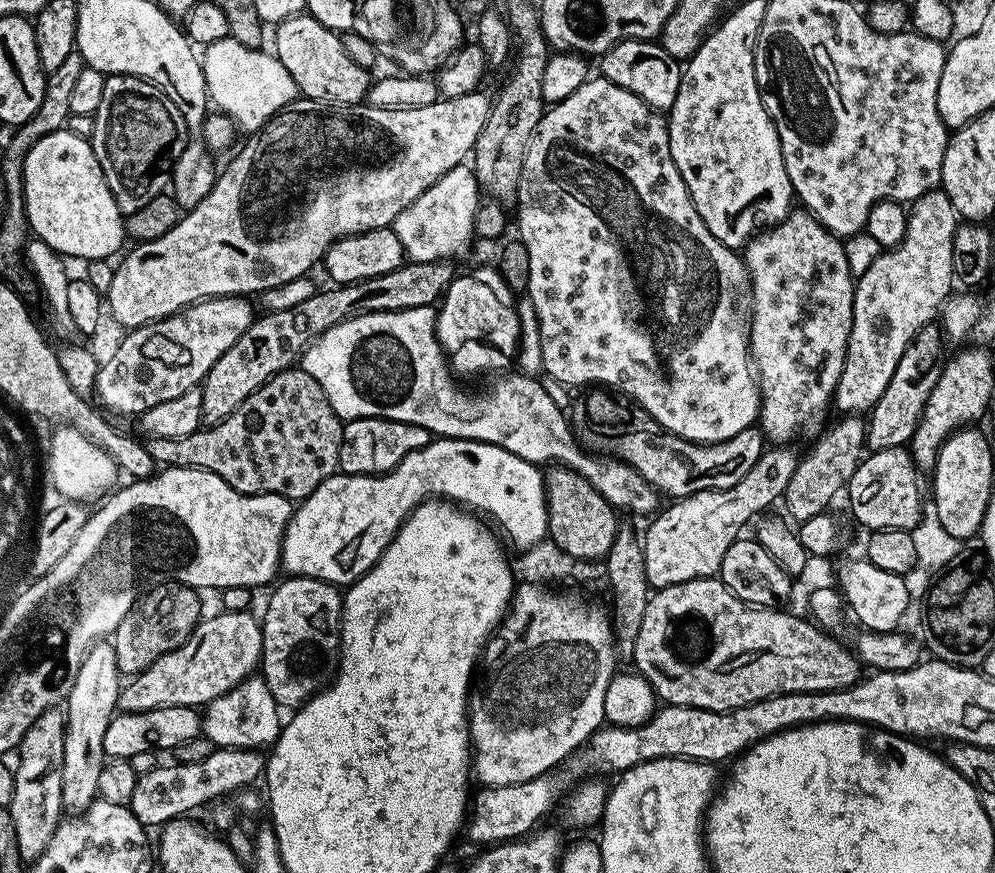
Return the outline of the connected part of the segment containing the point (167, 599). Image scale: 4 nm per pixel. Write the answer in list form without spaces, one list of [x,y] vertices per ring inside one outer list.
[[[159,582],[152,589],[145,591],[118,622],[116,631],[112,633],[110,642],[114,646],[114,658],[118,660],[121,677],[131,678],[144,672],[162,654],[170,654],[196,629],[202,619],[200,613],[201,593],[195,588],[175,582]]]

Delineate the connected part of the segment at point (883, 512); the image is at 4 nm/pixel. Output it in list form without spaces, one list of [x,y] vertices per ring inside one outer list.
[[[907,447],[882,449],[881,452],[865,455],[846,485],[853,518],[867,530],[916,530],[924,512],[920,479],[922,473]]]

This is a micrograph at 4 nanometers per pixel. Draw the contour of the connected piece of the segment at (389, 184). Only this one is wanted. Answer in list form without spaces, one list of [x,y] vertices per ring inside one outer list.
[[[484,90],[462,94],[458,98],[441,98],[430,106],[398,110],[378,110],[367,106],[329,106],[327,103],[307,98],[293,100],[287,115],[273,116],[258,134],[249,135],[245,139],[248,141],[241,146],[240,153],[217,175],[210,194],[206,194],[206,198],[202,198],[193,208],[187,209],[170,231],[162,234],[162,238],[146,240],[132,246],[132,249],[131,247],[127,249],[128,257],[121,264],[115,265],[114,282],[110,282],[110,290],[106,294],[107,311],[110,316],[112,312],[113,318],[124,327],[124,330],[131,330],[141,328],[143,324],[152,324],[155,320],[165,320],[166,317],[173,316],[200,300],[207,300],[213,296],[247,297],[252,294],[248,292],[264,292],[267,288],[280,288],[283,284],[306,275],[315,264],[317,267],[323,261],[330,245],[343,236],[356,236],[359,232],[395,225],[398,214],[402,214],[402,210],[406,210],[410,202],[426,194],[426,190],[434,186],[434,182],[438,182],[442,174],[465,163],[473,155],[478,134],[482,134],[482,126],[486,126],[486,118],[490,118],[492,102],[493,97],[487,96]]]

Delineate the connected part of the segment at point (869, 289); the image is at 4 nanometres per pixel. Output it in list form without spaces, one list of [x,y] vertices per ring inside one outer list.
[[[942,188],[924,192],[911,203],[907,230],[902,242],[892,249],[881,251],[866,273],[857,277],[854,318],[847,344],[847,356],[833,396],[834,406],[840,410],[839,413],[869,413],[884,394],[902,354],[917,332],[937,319],[944,301],[952,294],[952,284],[955,285],[956,282],[953,274],[953,238],[959,222],[953,203]]]

